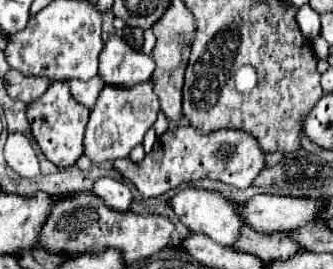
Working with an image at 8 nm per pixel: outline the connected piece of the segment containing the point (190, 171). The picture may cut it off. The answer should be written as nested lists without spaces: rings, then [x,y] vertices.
[[[171,126],[161,138],[157,138],[153,150],[141,160],[131,162],[129,158],[117,160],[115,168],[145,196],[161,196],[169,188],[175,188],[183,182],[193,182],[201,178],[221,180],[235,188],[249,188],[253,180],[259,176],[259,172],[265,168],[265,154],[261,152],[261,146],[257,144],[255,136],[249,136],[247,132],[225,128],[225,130],[213,130],[209,134],[199,134],[191,126]]]

